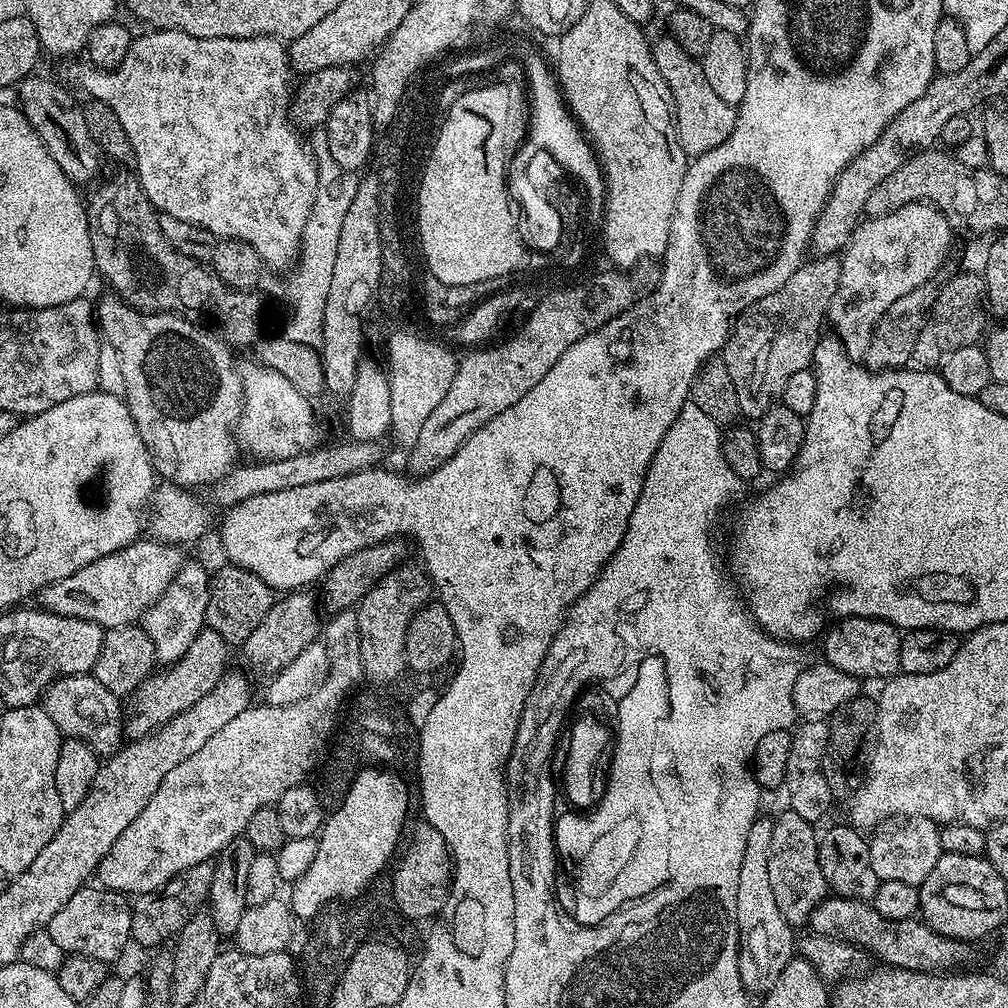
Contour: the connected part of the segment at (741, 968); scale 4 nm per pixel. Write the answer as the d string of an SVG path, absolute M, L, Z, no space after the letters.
M757 815L750 835L746 838L746 854L742 854L742 870L738 870L738 898L736 899L736 921L738 922L738 974L744 989L750 994L769 992L778 982L778 974L794 959L793 925L782 918L774 889L770 882L770 841L774 835L773 817Z

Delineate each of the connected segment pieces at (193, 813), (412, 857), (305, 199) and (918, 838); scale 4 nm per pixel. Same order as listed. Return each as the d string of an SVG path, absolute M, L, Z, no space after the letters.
M355 610L338 612L329 620L332 621L329 624L327 621L322 628L322 643L328 649L329 665L327 678L309 696L294 702L290 706L274 706L273 704L265 703L263 705L264 708L256 708L257 706L248 707L245 712L238 714L238 718L226 722L226 726L222 726L222 730L218 730L218 734L214 734L214 738L210 738L210 742L206 742L206 746L201 746L196 753L190 754L190 758L186 758L186 762L182 762L179 766L174 766L174 770L170 770L170 774L166 774L166 778L162 778L162 786L158 786L154 798L150 798L150 802L146 802L142 814L138 814L138 818L134 818L134 822L130 822L130 826L126 826L126 830L122 830L122 834L114 842L114 846L110 846L110 850L102 858L98 869L98 877L100 876L101 881L99 880L99 883L103 887L111 888L113 892L131 894L136 898L145 896L148 893L158 892L169 879L178 875L179 872L186 870L188 867L197 866L204 861L211 861L213 857L220 853L222 846L226 846L226 842L230 842L236 836L244 835L246 822L250 822L250 817L256 811L274 806L282 798L282 794L286 794L286 790L305 783L313 775L314 769L321 763L322 753L329 747L330 741L333 739L331 737L332 727L336 724L336 715L339 714L340 707L343 706L344 699L348 696L348 691L356 683L361 683L364 674L362 642L360 641L360 631L358 630L358 614Z
M427 822L420 825L412 832L412 841L403 849L399 857L400 865L392 876L392 900L395 911L399 912L405 920L428 920L440 915L442 906L446 906L446 898L450 894L452 885L452 854L448 843Z
M166 28L163 30L152 30L147 33L149 36L137 35L132 41L130 50L126 54L126 58L122 58L122 62L115 70L106 68L98 68L91 63L83 62L77 68L72 68L68 72L68 76L85 92L85 97L93 100L100 100L106 106L110 106L110 110L114 110L114 114L118 114L118 122L122 122L122 130L126 130L126 138L130 138L130 146L134 150L134 175L140 181L142 190L146 194L146 198L151 202L153 209L157 213L169 216L170 218L178 218L187 224L194 224L205 228L213 238L223 238L225 240L241 240L250 246L254 246L254 250L260 256L261 261L265 265L268 264L272 268L288 268L291 269L297 263L300 254L300 239L302 238L302 230L306 226L306 222L310 218L310 210L316 201L316 191L318 190L318 170L313 153L308 152L308 148L302 141L296 137L297 129L294 127L290 119L290 88L288 92L288 72L290 73L290 65L288 63L288 49L285 41L276 39L275 36L255 36L254 38L194 38L190 34L180 32L177 28Z
M897 818L885 820L879 828L871 833L868 840L870 862L874 866L874 874L881 880L890 882L910 882L920 885L921 882L934 870L938 858L944 852L940 841L941 825L930 818Z

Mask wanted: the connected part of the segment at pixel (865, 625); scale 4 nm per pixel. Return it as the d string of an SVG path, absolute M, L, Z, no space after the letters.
M847 616L844 620L835 621L823 633L823 659L830 666L842 670L842 674L855 676L861 682L867 682L867 680L884 682L900 672L901 635L901 629L885 620Z

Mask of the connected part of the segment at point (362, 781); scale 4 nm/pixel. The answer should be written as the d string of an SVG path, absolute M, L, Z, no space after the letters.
M384 766L363 767L357 773L343 808L332 812L318 833L314 862L291 885L293 917L300 919L301 916L304 922L308 922L333 902L339 901L336 900L339 896L344 902L363 897L368 883L387 866L392 855L397 855L401 847L400 835L410 812L410 806L404 800L410 788L404 785L402 777L395 774Z

